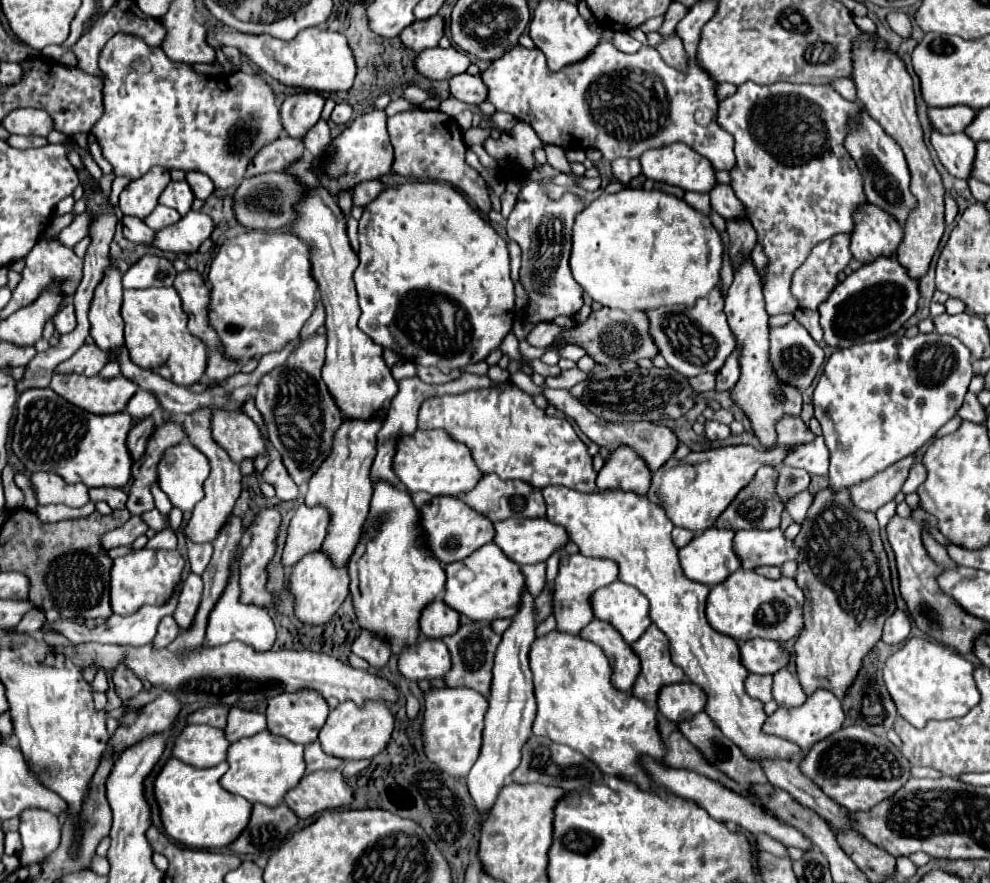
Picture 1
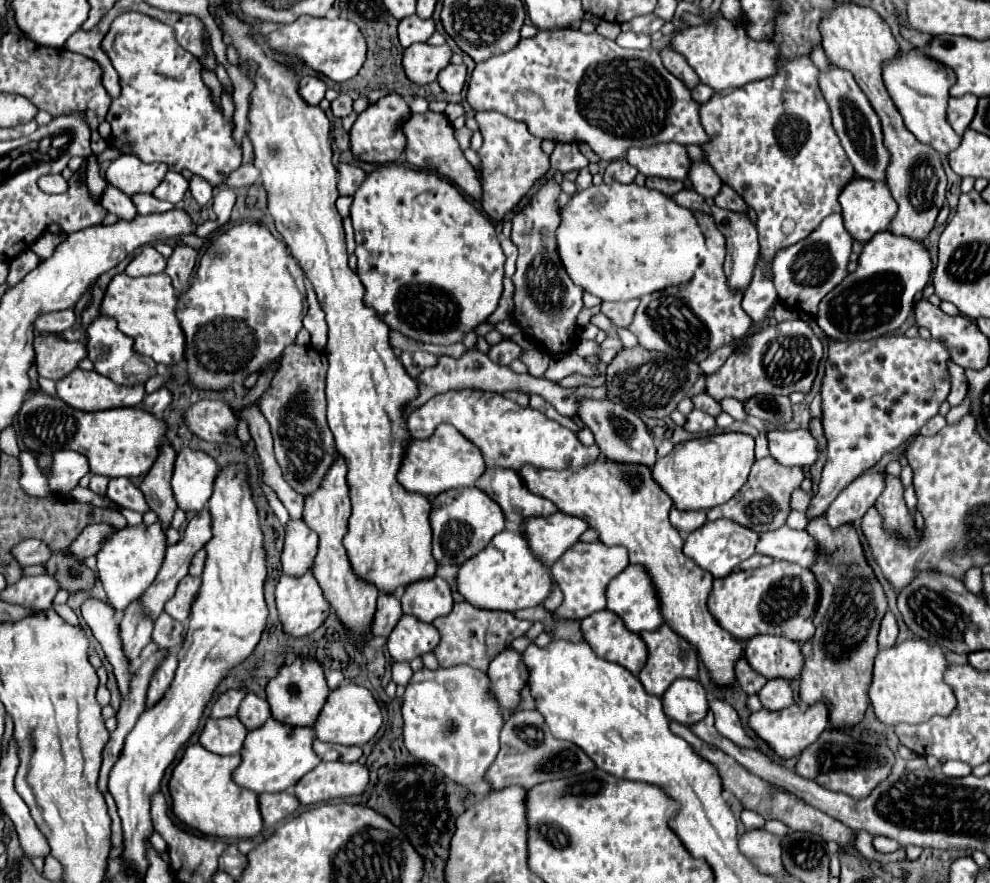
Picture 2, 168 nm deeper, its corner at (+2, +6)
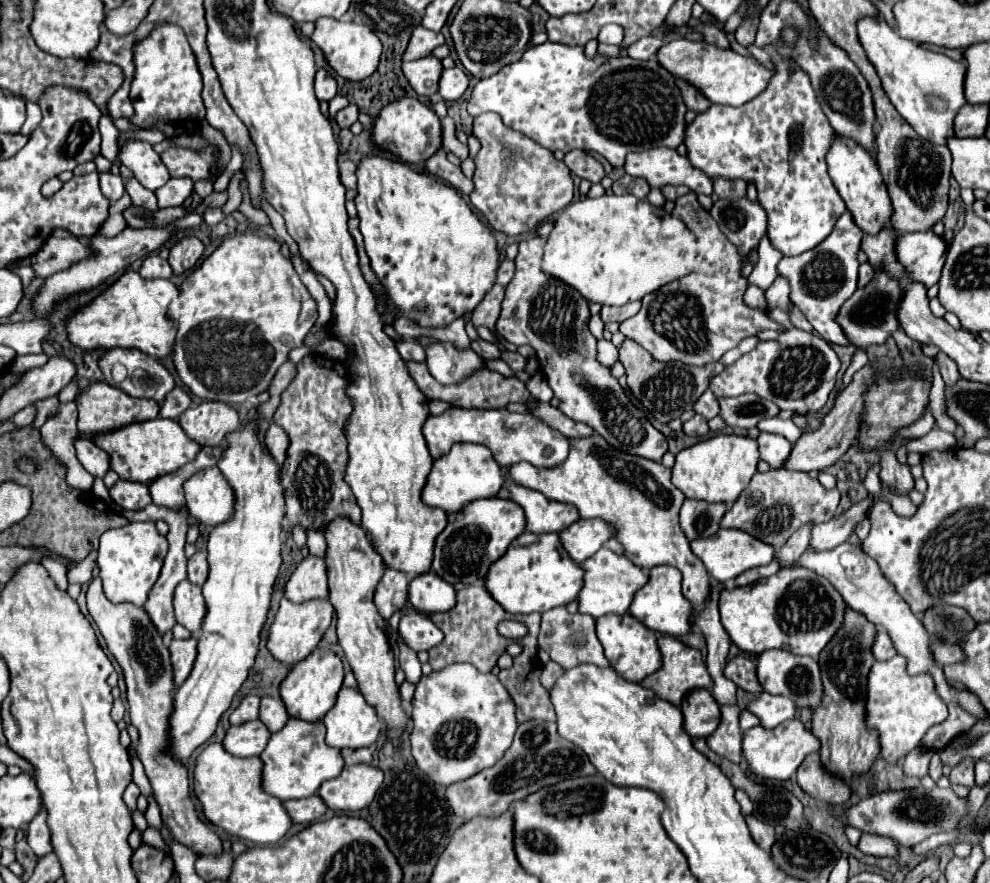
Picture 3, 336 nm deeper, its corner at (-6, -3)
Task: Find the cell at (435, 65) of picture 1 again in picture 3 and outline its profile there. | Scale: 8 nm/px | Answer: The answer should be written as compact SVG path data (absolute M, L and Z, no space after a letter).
M424 56L414 62L402 64L404 76L420 96L434 96L438 92L438 78L442 72L442 64L436 56Z

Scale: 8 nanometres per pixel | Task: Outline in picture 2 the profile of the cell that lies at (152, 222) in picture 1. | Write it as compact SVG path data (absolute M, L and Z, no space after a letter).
M142 193L142 195L134 195L132 197L136 209L140 215L148 215L148 213L158 213L158 211L170 211L174 205L168 203L168 201L160 201L156 199L154 195L148 195L148 193Z

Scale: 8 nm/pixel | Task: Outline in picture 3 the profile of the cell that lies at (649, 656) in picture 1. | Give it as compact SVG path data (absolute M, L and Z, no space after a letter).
M660 636L658 646L660 646L660 652L662 652L662 668L656 670L652 676L644 678L640 682L642 686L656 690L656 694L660 694L660 698L672 702L674 706L680 706L680 702L682 702L682 698L688 690L694 690L694 688L708 688L710 690L712 688L712 678L706 670L706 664L702 660L700 650L686 646L684 642L680 642L674 636Z

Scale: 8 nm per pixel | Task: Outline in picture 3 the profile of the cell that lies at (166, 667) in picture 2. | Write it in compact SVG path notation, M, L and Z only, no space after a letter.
M192 636L188 640L172 640L172 644L170 644L176 686L180 686L188 678L188 674L194 666L194 660L196 660L196 654L198 654L196 644L198 644L196 636Z

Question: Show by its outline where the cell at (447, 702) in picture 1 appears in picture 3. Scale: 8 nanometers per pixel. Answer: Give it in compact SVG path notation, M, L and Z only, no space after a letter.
M452 664L446 666L440 672L432 672L428 676L422 676L416 684L416 692L412 698L412 712L410 718L414 722L410 732L410 744L412 744L412 756L416 760L416 766L432 778L432 782L440 784L454 784L460 780L466 780L474 774L478 774L484 768L494 766L504 752L510 748L514 732L518 728L516 722L516 706L508 694L508 690L502 686L496 674L480 674L472 664Z

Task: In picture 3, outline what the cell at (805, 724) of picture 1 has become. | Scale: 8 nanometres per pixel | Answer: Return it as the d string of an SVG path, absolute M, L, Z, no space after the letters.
M794 718L780 724L774 730L766 730L762 726L746 730L742 740L742 758L748 766L748 772L754 776L760 776L766 780L788 780L796 772L804 756L810 752L818 752L818 748L820 748L818 738L810 730L806 730L800 720Z

